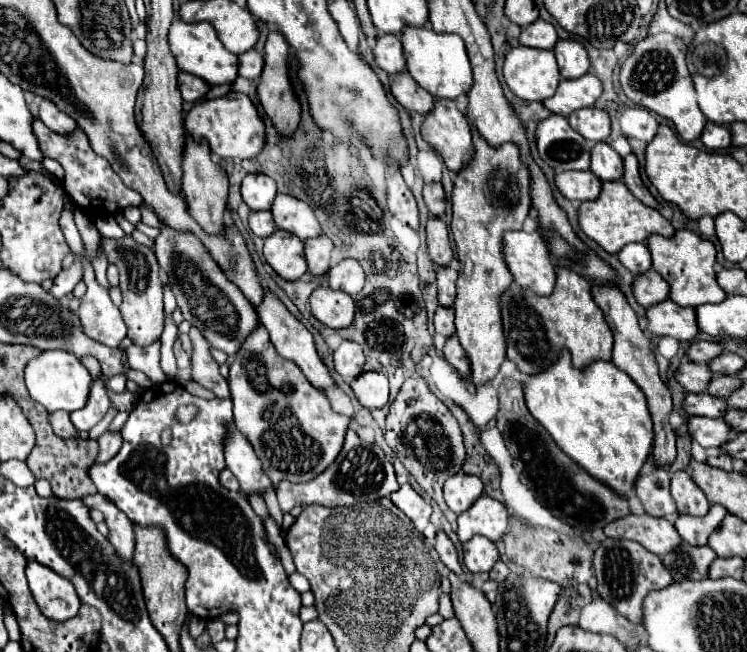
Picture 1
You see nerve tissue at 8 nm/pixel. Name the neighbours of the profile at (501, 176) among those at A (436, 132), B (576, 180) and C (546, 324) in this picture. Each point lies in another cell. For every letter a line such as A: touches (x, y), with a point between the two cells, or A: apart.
A: touches (473, 154)
B: apart
C: touches (501, 317)

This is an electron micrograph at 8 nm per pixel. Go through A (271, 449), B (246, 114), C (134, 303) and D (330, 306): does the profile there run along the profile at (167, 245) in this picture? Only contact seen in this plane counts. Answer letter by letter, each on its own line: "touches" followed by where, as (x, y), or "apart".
A: touches (244, 341)
B: apart
C: touches (158, 264)
D: apart

